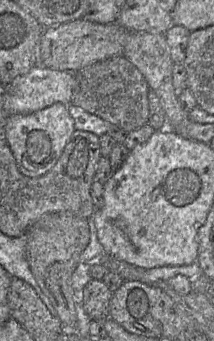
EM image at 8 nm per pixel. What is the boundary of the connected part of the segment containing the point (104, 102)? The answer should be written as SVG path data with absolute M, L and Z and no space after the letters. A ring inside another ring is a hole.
M123 55L95 62L76 72L77 89L72 104L97 115L127 133L148 124L149 86L142 73Z

